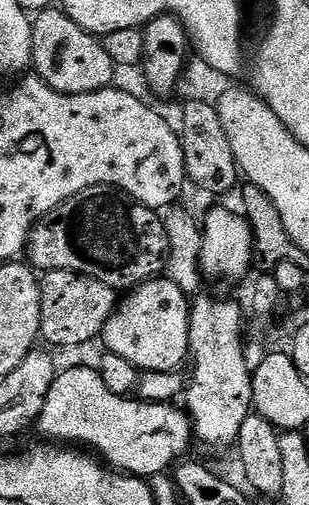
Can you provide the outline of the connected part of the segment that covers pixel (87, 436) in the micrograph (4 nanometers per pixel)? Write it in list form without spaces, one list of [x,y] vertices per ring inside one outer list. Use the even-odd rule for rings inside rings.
[[[97,367],[70,368],[54,377],[36,428],[46,435],[43,437],[47,441],[81,446],[97,454],[113,471],[151,478],[169,473],[187,455],[190,440],[192,444],[190,417],[181,407],[174,407],[178,406],[149,404],[147,400],[112,394],[104,386]]]

